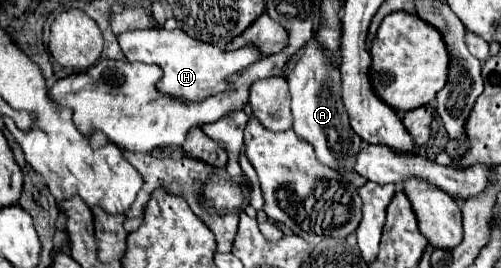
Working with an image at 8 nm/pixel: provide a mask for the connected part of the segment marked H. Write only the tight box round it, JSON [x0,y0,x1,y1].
[117,27,261,103]

